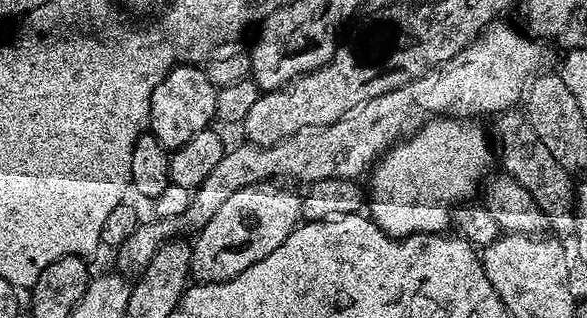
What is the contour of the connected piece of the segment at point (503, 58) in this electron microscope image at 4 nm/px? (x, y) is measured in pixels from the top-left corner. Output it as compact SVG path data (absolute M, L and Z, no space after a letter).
M504 19L493 21L446 64L429 69L417 81L406 83L386 95L378 95L378 99L366 99L366 103L358 103L358 107L346 111L342 119L326 127L306 127L302 131L294 131L294 135L283 137L277 145L240 143L237 149L229 148L218 162L218 167L214 167L214 171L210 171L210 175L206 175L206 179L194 190L190 207L186 207L180 217L145 220L137 226L118 248L119 268L133 271L146 268L150 259L154 259L156 252L167 241L188 235L184 233L195 234L206 227L222 203L226 203L234 191L242 191L242 187L260 185L263 181L273 179L311 183L335 177L359 178L359 173L363 174L385 149L401 140L405 132L403 129L415 115L416 109L428 113L424 115L449 115L466 119L472 112L480 113L483 109L496 115L511 110L516 104L519 106L525 96L526 86L537 72L540 53L536 50L537 42L527 32L517 29L507 25Z

